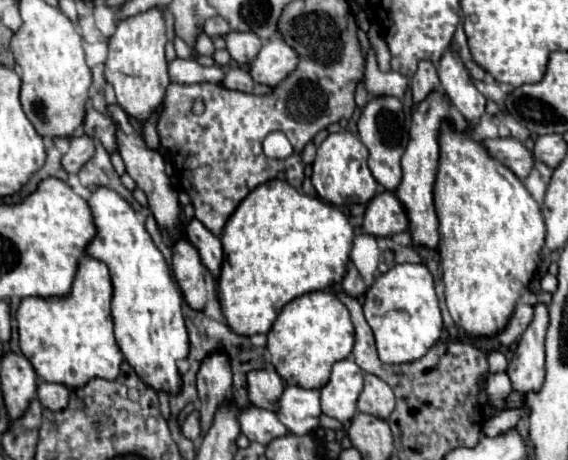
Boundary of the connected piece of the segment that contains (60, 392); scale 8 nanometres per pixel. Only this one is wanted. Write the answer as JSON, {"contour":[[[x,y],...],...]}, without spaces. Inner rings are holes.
{"contour":[[[39,383],[37,387],[37,397],[43,407],[51,411],[61,411],[69,403],[69,389],[59,383]]]}

